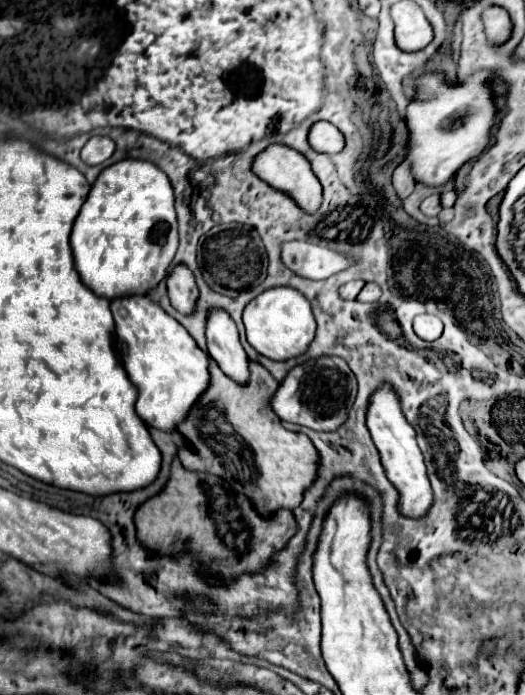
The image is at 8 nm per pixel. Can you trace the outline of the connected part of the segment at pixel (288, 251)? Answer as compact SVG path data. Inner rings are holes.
M305 241L281 243L281 261L287 269L307 279L327 279L353 263L341 253Z

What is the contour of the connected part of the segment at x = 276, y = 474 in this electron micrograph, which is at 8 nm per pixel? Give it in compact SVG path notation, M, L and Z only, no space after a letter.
M213 361L209 365L209 373L211 373L211 387L193 405L189 417L179 427L179 433L183 435L183 439L187 443L183 449L179 449L181 463L189 471L213 473L213 475L221 477L223 481L227 481L239 493L245 493L251 499L253 507L257 507L261 517L271 517L275 513L275 509L293 511L295 507L299 507L303 503L305 491L317 479L317 469L319 469L321 457L317 457L317 449L311 445L307 435L287 431L281 425L281 419L277 417L277 413L273 413L273 407L269 405L269 401L273 399L277 381L271 377L271 373L263 365L259 365L255 361L251 361L251 379L249 379L247 387L241 387L235 381L231 381L229 377L225 377L225 373L217 365L213 365Z

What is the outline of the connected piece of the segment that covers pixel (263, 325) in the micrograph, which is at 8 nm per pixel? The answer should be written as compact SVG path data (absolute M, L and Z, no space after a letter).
M273 287L257 295L243 311L243 323L247 329L247 341L251 347L273 361L287 361L303 355L317 331L317 323L311 313L309 301L291 287Z

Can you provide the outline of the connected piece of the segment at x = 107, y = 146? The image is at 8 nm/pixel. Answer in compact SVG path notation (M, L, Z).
M91 137L81 149L81 159L87 165L101 165L115 151L115 141L109 137Z

